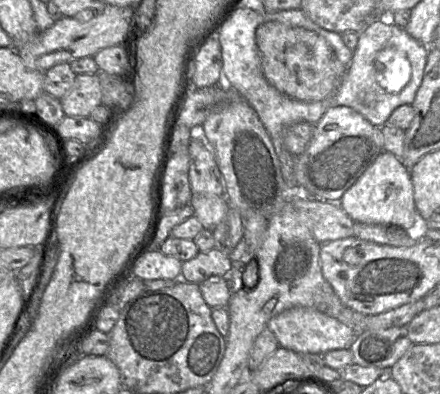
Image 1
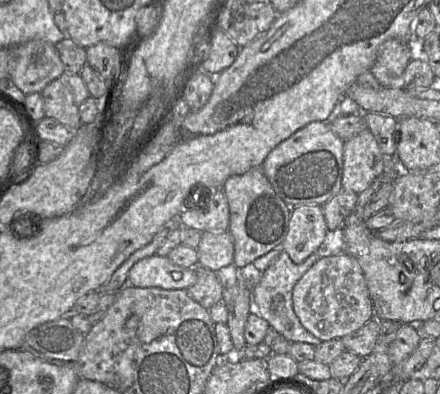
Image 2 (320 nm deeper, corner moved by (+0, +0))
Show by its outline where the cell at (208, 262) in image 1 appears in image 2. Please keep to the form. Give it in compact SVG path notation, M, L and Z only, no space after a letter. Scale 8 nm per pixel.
M199 265L195 268L197 280L186 291L190 298L209 310L222 301L223 286L214 271Z

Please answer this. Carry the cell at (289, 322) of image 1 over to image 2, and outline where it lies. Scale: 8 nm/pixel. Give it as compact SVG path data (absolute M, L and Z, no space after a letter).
M281 249L279 256L264 272L262 272L260 281L252 288L251 313L266 320L270 327L274 328L290 343L301 342L313 346L318 346L321 343L318 338L303 327L294 312L292 301L295 285L318 260L318 254L313 253L301 264L295 264L290 259L289 255Z

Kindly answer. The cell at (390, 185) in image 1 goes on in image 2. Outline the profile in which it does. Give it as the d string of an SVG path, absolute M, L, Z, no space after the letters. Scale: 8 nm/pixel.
M369 129L346 140L343 152L342 190L360 194L386 170L386 158Z

